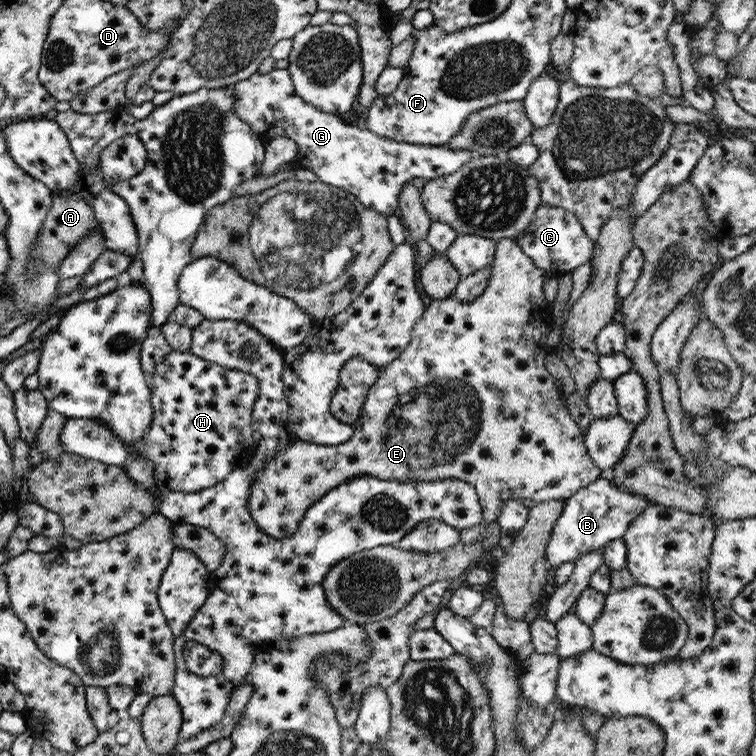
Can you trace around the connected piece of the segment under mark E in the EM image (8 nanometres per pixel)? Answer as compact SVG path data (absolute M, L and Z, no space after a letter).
M500 239L497 241L494 260L490 266L491 277L488 286L478 298L473 301L461 301L452 294L443 298L443 300L434 299L428 304L427 310L424 311L424 314L412 329L410 344L402 351L400 357L393 360L386 369L379 373L376 383L370 388L366 401L361 408L358 421L353 426L354 434L346 442L336 446L324 446L293 437L286 446L283 446L272 457L272 460L268 461L267 465L261 468L259 473L255 474L252 483L252 494L248 498L247 505L259 529L272 538L290 538L299 527L300 520L304 518L305 512L314 502L330 493L336 486L340 486L340 483L345 480L360 475L372 475L373 477L400 482L408 479L411 481L437 481L447 478L463 480L471 484L478 493L478 501L480 501L480 506L483 508L483 524L497 521L500 509L508 499L519 501L530 499L535 504L561 499L566 502L578 490L605 475L589 455L585 440L582 438L582 430L572 420L571 412L567 409L567 402L560 389L556 387L554 378L546 369L546 364L544 364L546 357L553 350L547 343L547 338L555 325L556 317L552 314L551 303L546 301L544 297L544 288L542 287L548 275L532 262L532 258L522 250L522 247L514 239Z

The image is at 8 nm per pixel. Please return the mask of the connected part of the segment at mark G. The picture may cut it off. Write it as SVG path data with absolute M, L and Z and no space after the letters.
M274 69L266 74L258 72L250 78L238 81L233 85L233 107L243 121L246 121L266 144L271 138L285 136L291 138L298 145L294 162L299 168L305 167L312 170L320 182L325 182L332 187L344 188L364 205L383 215L398 213L401 186L410 183L413 178L422 178L425 182L450 174L458 170L462 164L470 162L476 152L469 150L454 150L447 146L413 145L407 142L398 142L394 139L384 138L374 134L371 130L361 129L342 121L337 114L328 114L308 104L299 94L296 94L294 83L288 69Z

